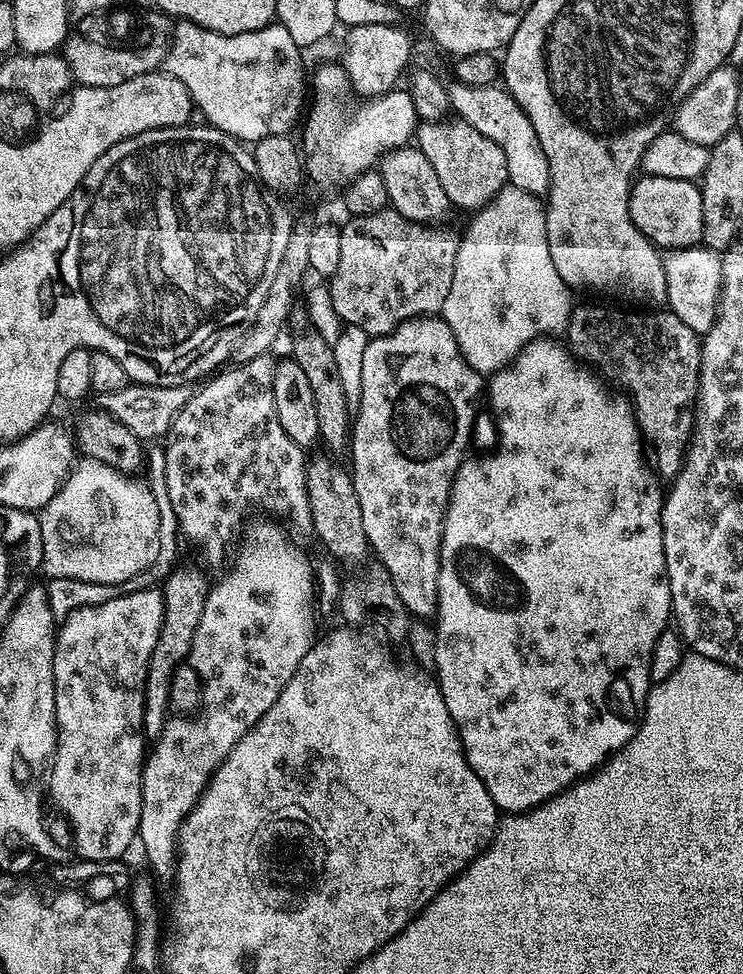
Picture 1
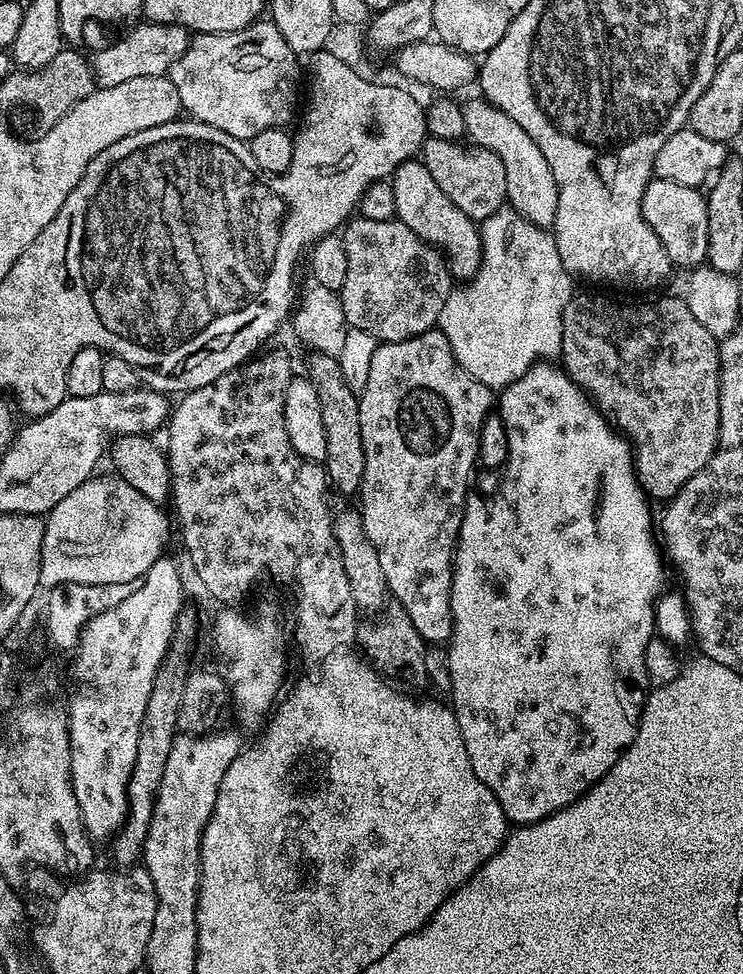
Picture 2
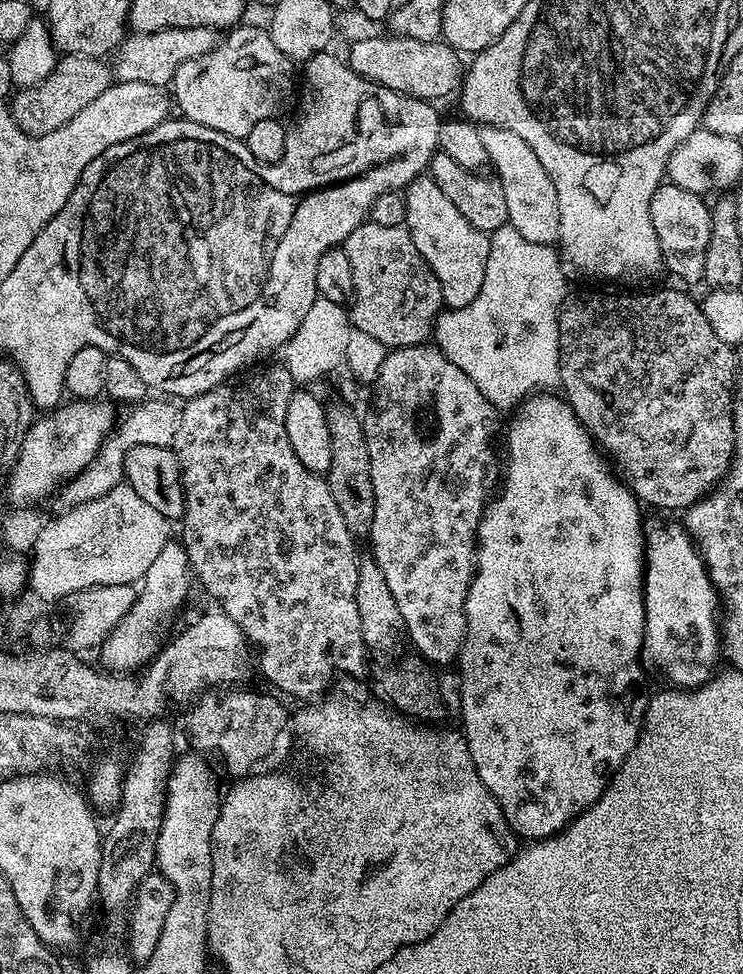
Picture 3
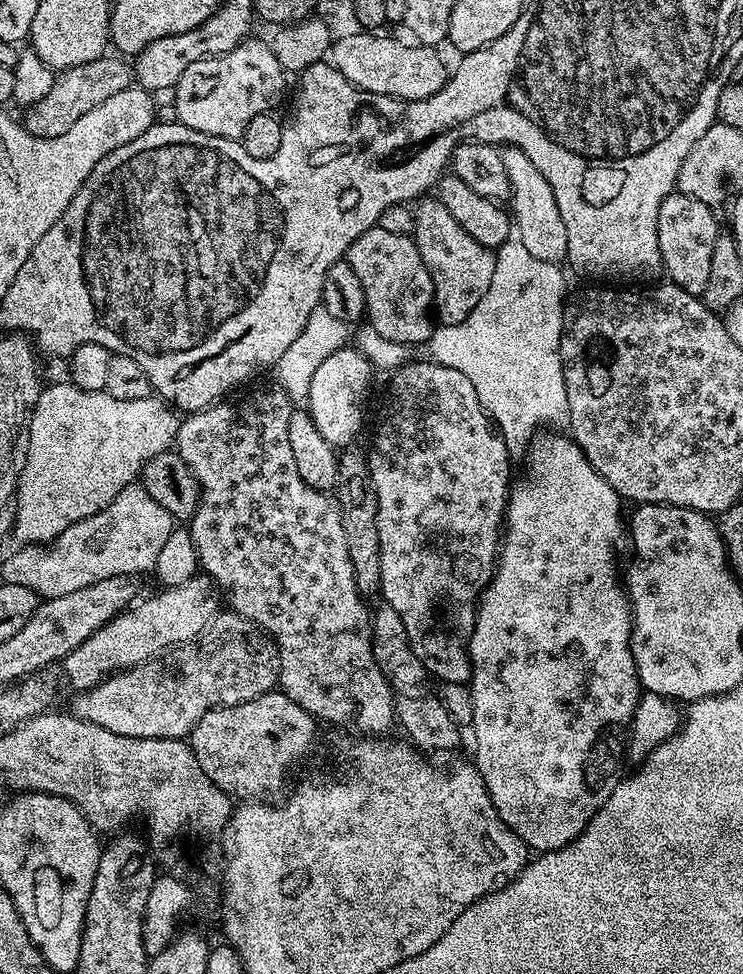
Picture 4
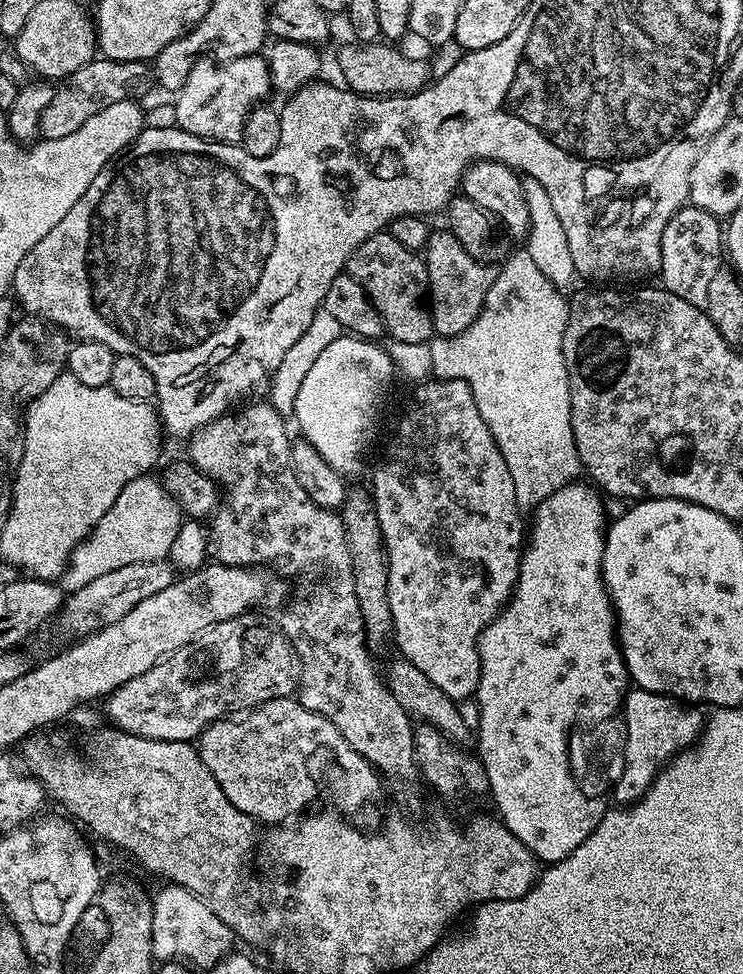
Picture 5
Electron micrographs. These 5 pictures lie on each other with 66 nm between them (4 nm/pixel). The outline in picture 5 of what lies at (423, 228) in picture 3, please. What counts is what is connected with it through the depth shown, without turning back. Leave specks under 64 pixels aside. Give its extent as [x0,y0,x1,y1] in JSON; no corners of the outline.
[422,230,497,336]

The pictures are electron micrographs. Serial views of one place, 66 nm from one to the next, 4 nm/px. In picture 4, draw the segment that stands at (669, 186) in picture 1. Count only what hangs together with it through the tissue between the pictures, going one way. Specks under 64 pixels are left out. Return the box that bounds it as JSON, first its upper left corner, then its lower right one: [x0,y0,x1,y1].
[658,190,718,297]

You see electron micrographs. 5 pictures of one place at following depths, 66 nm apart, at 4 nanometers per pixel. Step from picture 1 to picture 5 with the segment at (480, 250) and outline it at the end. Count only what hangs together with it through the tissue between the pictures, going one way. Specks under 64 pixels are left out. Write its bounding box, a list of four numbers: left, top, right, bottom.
[428,251,582,510]

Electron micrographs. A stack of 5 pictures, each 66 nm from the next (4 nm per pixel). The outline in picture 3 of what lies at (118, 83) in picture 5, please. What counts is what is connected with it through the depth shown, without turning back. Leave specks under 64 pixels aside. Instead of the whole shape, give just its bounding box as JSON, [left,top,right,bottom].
[10,55,114,136]

